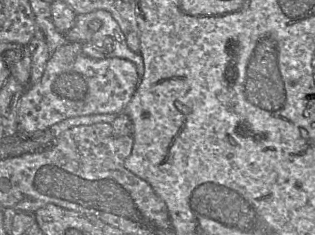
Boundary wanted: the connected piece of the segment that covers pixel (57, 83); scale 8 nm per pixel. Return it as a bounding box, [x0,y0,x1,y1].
[18,41,138,132]

